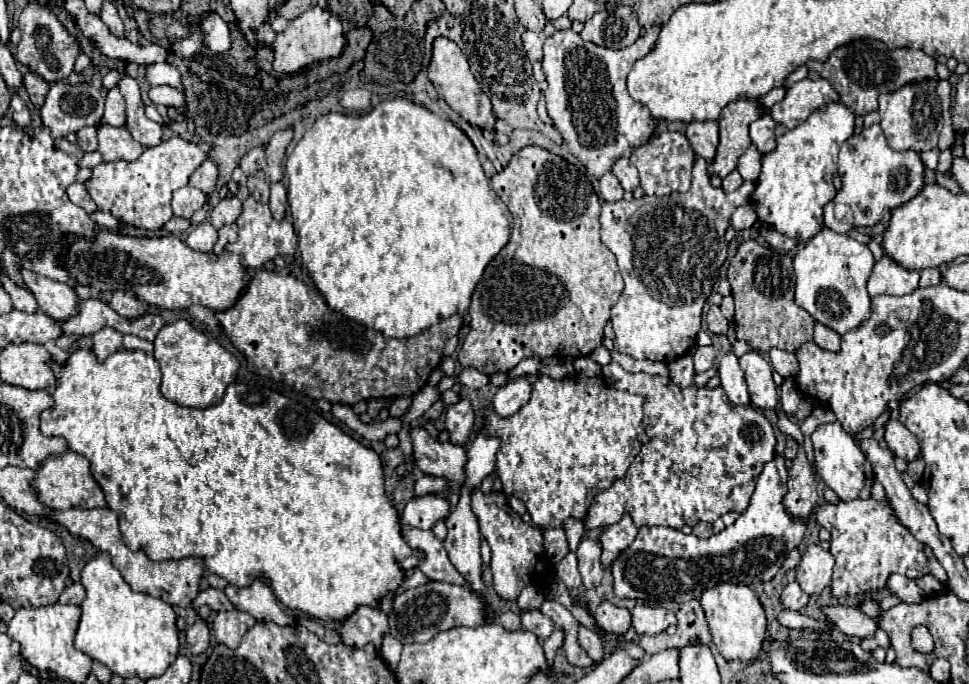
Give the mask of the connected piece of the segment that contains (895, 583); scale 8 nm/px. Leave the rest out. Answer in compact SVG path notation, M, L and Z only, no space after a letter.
M892 574L890 582L888 582L888 590L898 596L902 602L906 604L920 604L924 600L924 592L922 588L910 580L910 578L902 578L900 574Z

